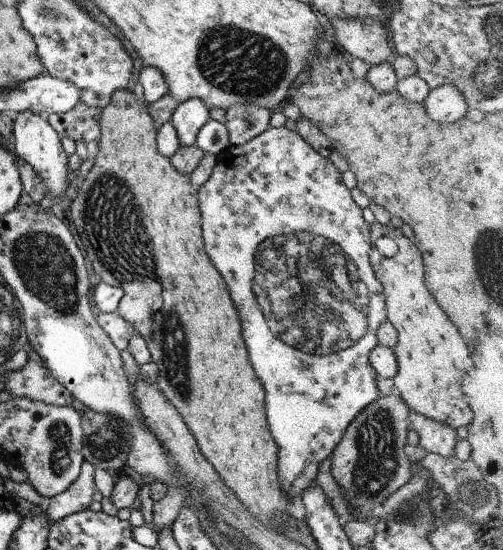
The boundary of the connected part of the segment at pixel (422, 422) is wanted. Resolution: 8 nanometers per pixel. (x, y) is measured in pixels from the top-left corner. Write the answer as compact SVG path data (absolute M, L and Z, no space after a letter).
M414 412L407 416L408 424L418 435L418 444L426 452L432 452L444 457L453 455L453 447L457 436L455 431L446 424L435 422Z

